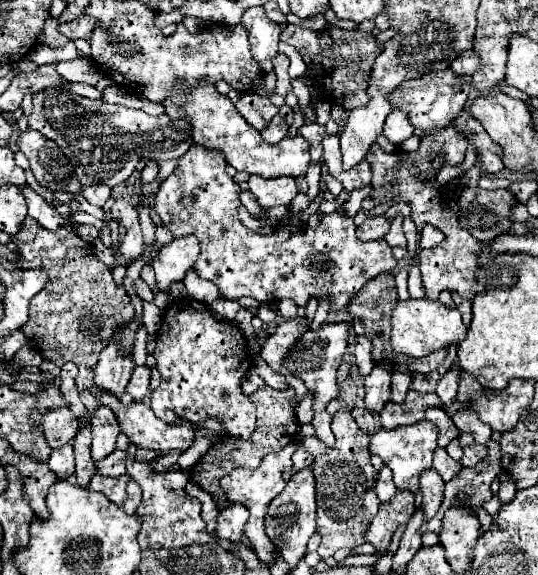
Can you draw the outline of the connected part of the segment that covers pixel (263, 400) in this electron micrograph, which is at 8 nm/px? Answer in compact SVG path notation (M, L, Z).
M263 386L257 392L253 392L251 394L251 402L257 408L257 426L255 426L255 432L251 434L251 438L241 440L241 438L233 438L233 436L223 436L217 442L213 442L211 448L201 456L201 460L189 470L191 482L201 486L205 492L209 492L217 500L217 504L227 502L225 492L219 486L221 476L225 476L233 468L257 468L267 454L279 452L287 444L297 440L299 420L297 420L297 414L295 414L293 398L295 398L295 390L293 388L275 390L275 388Z

